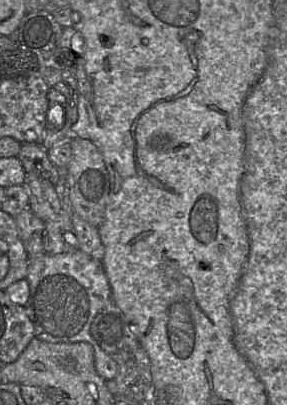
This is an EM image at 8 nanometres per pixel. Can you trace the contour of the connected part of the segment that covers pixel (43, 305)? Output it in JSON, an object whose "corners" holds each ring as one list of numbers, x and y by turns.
{"corners":[[77,249,72,253,29,256,26,280,29,300,26,314,34,327,34,337,49,343,86,342,92,346,94,367,104,380,114,379,118,365,90,333,96,315,111,301,111,287,102,262]]}

